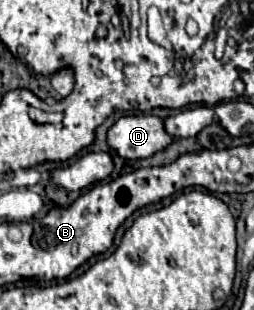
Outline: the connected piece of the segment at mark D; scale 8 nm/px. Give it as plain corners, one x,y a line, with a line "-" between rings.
121,116
107,130
109,148
121,158
149,158
171,144
171,136
163,130
157,116

